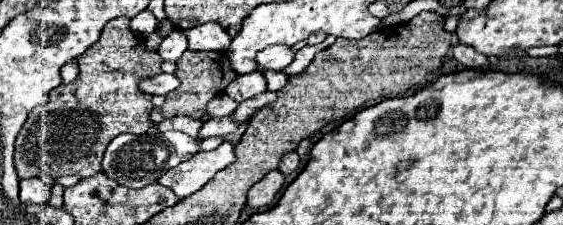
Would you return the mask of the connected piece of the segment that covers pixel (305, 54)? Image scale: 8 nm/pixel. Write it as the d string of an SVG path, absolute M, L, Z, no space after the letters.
M327 35L327 39L325 39L323 43L319 43L319 45L305 45L303 49L299 49L299 51L295 53L295 61L285 69L285 73L287 73L287 75L299 75L299 73L303 73L303 71L307 69L307 65L313 61L313 57L315 57L319 51L330 47L333 41L336 41L336 37Z

